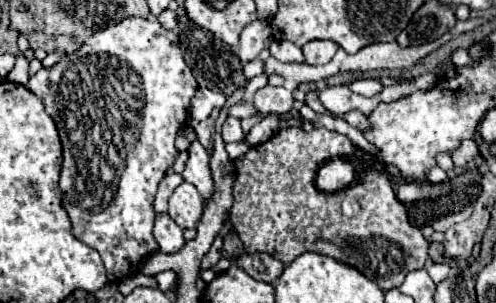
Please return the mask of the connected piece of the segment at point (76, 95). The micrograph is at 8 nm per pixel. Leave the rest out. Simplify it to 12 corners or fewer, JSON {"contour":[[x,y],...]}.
{"contour":[[125,18],[27,88],[109,282],[159,250],[153,196],[197,80]]}

